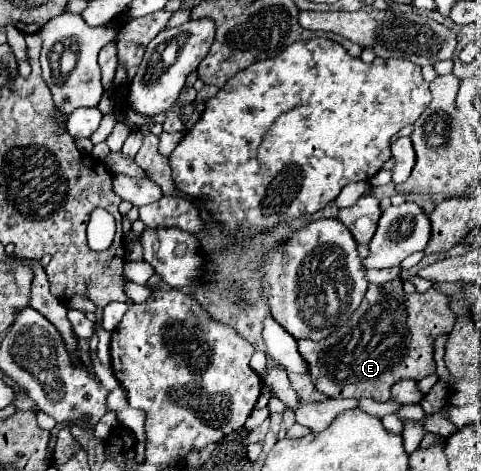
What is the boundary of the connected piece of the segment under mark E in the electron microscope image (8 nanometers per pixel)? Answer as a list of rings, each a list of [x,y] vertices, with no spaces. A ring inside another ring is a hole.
[[[397,279],[397,281],[387,281],[383,285],[369,285],[363,303],[351,315],[351,319],[343,327],[339,327],[337,333],[329,335],[319,343],[301,339],[299,353],[309,363],[309,373],[317,391],[325,393],[327,397],[333,399],[375,397],[375,401],[389,401],[389,389],[393,383],[401,379],[421,381],[423,377],[435,373],[433,339],[439,333],[451,333],[453,327],[455,327],[455,315],[449,309],[449,299],[443,293],[429,289],[425,293],[407,295],[403,291],[401,279]]]

